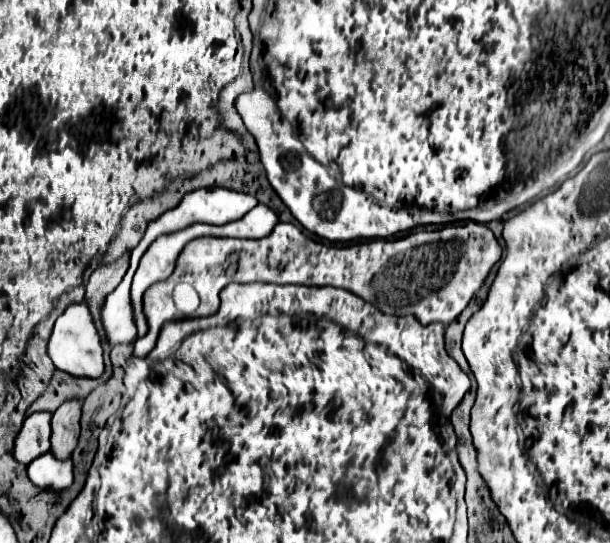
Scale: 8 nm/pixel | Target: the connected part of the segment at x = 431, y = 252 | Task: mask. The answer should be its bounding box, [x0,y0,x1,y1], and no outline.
[134,221,502,357]

